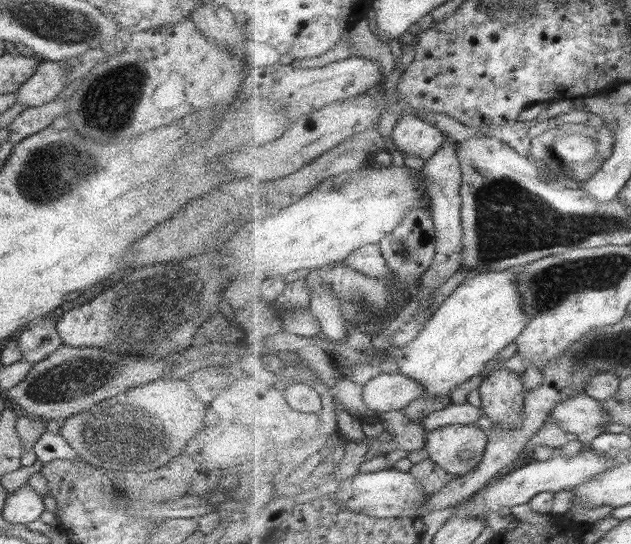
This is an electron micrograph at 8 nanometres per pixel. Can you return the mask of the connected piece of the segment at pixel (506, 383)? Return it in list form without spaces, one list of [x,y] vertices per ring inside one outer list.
[[[497,369],[481,383],[486,415],[496,427],[507,431],[519,429],[525,423],[525,397],[528,389],[519,370]]]

